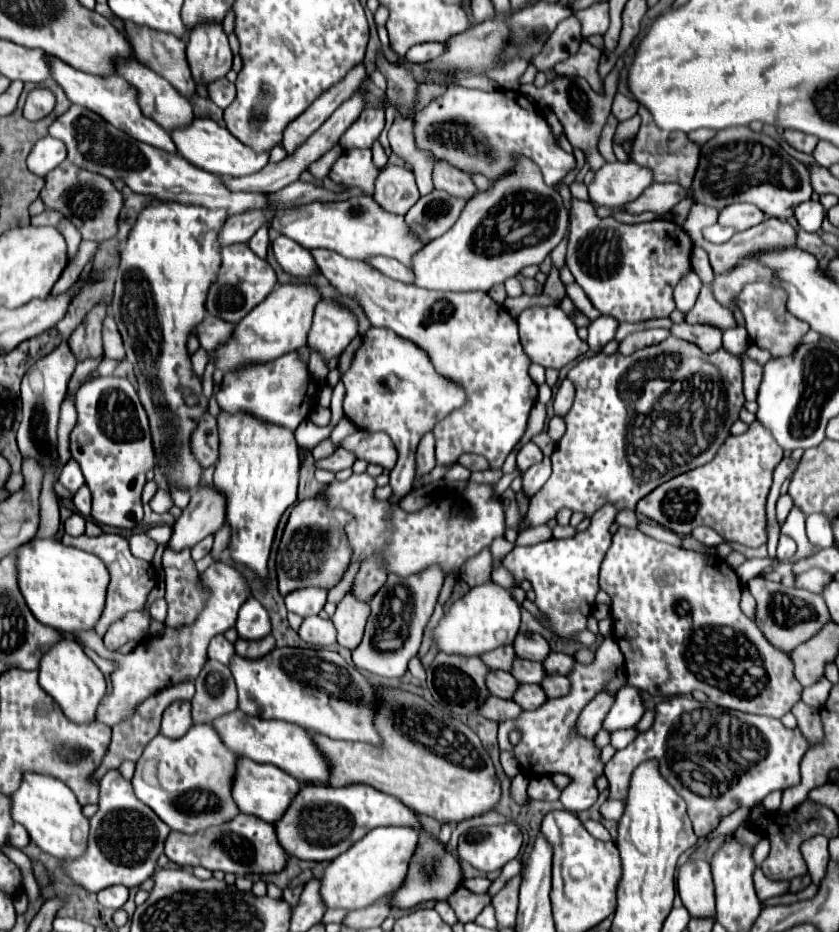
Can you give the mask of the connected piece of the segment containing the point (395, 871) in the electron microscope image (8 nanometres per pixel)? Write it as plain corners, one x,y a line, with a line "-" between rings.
378,827
356,841
346,853
338,855
322,875
322,899
328,907
364,909
376,903
384,893
392,893
406,877
406,869
414,849
418,847
418,831
410,827

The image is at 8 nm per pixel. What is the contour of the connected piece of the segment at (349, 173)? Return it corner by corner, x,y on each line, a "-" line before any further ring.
348,149
332,165
328,177
342,185
344,189
362,189
366,195
374,193
374,181
380,169
372,161
372,151
368,149

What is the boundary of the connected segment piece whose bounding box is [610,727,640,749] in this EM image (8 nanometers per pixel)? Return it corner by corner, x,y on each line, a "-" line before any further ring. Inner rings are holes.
632,727
632,729
622,729
622,731
614,731
610,743
612,743
616,749
624,749
630,741
634,741
634,737
636,737
638,733
640,733
640,731
634,729
634,727

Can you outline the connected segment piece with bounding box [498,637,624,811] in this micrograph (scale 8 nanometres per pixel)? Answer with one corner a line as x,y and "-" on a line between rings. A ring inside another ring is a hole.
604,637
602,643
596,647
596,657
590,665
574,663
574,673
568,673
570,681
570,693
558,699
548,699
546,705
540,705
534,711
522,711
518,719
514,721
502,721
498,729
498,743
502,751
512,751
518,759
520,773
528,779
540,777
540,775
554,775
564,773
570,777
568,787
562,791
562,805
566,811
584,811
590,809
598,799
596,779
604,773
604,763
600,761
600,749
594,745
594,741
584,741
584,737
578,737
574,733
576,719
582,713
584,705
602,691
614,677
616,671
622,669
624,655
618,649
618,643
612,637
-
512,729
522,731
522,741
518,745
510,745
508,733

